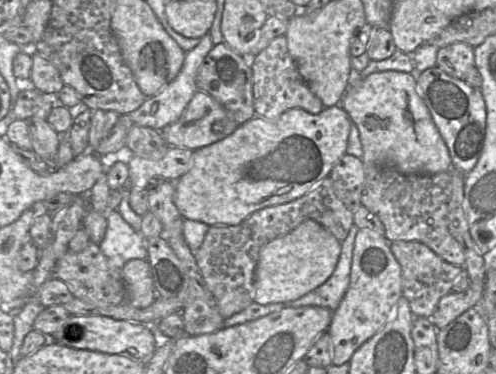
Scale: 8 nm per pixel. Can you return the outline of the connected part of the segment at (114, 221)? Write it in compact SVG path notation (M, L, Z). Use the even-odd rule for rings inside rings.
M117 210L107 215L107 230L101 243L102 253L117 270L132 259L147 259L146 239L135 231Z

